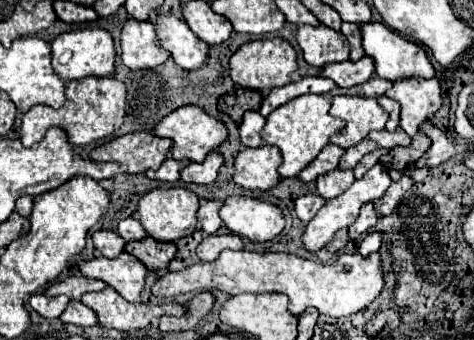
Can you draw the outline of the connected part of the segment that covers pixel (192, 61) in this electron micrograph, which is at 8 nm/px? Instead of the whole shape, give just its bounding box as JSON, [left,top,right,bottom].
[155,16,209,70]

